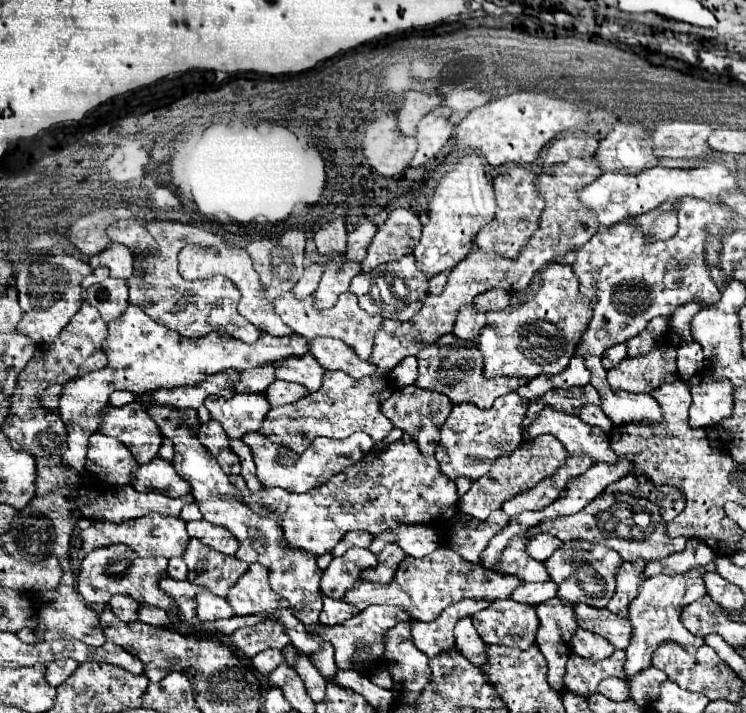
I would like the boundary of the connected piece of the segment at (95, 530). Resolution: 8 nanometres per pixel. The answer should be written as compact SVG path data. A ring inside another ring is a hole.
M150 514L146 518L136 518L126 524L90 524L90 528L82 530L82 546L86 552L92 552L96 548L104 548L108 544L126 544L138 556L164 556L164 558L174 558L182 556L186 546L190 542L190 536L184 530L184 520L182 518L172 518L172 516L162 516L162 514Z

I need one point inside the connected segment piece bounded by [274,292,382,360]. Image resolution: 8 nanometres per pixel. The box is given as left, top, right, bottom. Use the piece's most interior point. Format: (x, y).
(346, 321)

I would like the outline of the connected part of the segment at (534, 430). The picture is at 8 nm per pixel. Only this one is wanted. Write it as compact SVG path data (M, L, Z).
M546 408L524 432L524 436L528 438L536 438L540 434L556 436L572 456L586 454L594 460L594 464L614 464L614 460L618 460L618 456L610 448L608 436L600 428L594 428L590 424L586 426L578 416L566 416L562 412L550 412L550 408Z

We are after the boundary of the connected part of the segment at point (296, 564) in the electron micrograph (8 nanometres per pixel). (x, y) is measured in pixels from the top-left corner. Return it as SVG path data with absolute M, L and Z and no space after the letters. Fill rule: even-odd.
M144 404L146 412L154 416L154 422L158 424L160 432L174 442L174 468L180 478L192 484L192 494L196 498L196 504L210 524L228 528L240 542L240 550L236 558L252 564L258 562L268 568L270 572L270 586L272 590L286 598L294 616L310 630L314 630L314 624L318 622L318 614L322 610L322 598L320 598L320 578L322 570L316 566L316 558L310 556L310 552L302 550L284 550L280 548L282 540L282 528L278 518L272 512L266 512L266 516L252 512L244 502L240 502L236 488L230 484L228 476L222 472L214 456L198 444L198 438L194 436L200 428L200 420L194 408L188 408L188 412L182 412L182 408L156 408L156 404ZM234 494L234 496L226 496Z

